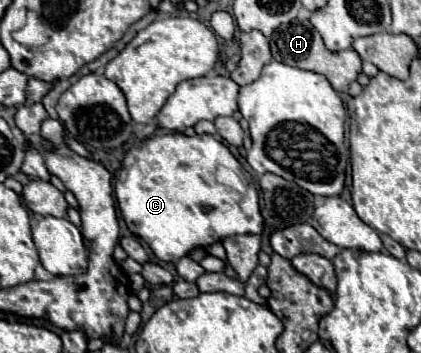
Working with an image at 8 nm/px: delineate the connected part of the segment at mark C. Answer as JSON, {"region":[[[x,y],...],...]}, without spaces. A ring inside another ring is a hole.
{"region":[[[183,133],[156,134],[156,137],[150,137],[150,139],[144,139],[144,141],[140,141],[140,143],[136,143],[136,145],[126,153],[126,157],[124,157],[124,161],[122,161],[122,167],[120,167],[120,169],[116,171],[116,175],[114,175],[114,197],[116,197],[116,203],[118,203],[120,215],[122,215],[124,221],[126,221],[126,227],[128,227],[134,235],[138,235],[142,241],[146,241],[148,247],[154,251],[154,255],[156,255],[162,263],[176,263],[178,259],[186,257],[192,249],[200,249],[200,247],[206,249],[206,247],[210,247],[212,243],[218,243],[218,241],[222,241],[222,239],[226,239],[226,237],[230,237],[230,235],[238,235],[238,233],[260,233],[260,231],[262,231],[262,215],[260,215],[260,209],[258,209],[258,197],[244,195],[244,193],[240,193],[240,191],[234,191],[234,189],[218,183],[216,173],[218,173],[220,167],[232,169],[234,173],[238,173],[238,177],[240,177],[242,181],[248,181],[248,183],[250,183],[250,179],[252,179],[252,177],[242,169],[240,161],[228,151],[228,147],[226,147],[222,141],[214,139],[210,134],[196,134],[192,135],[192,137],[188,137],[188,135]]]}

